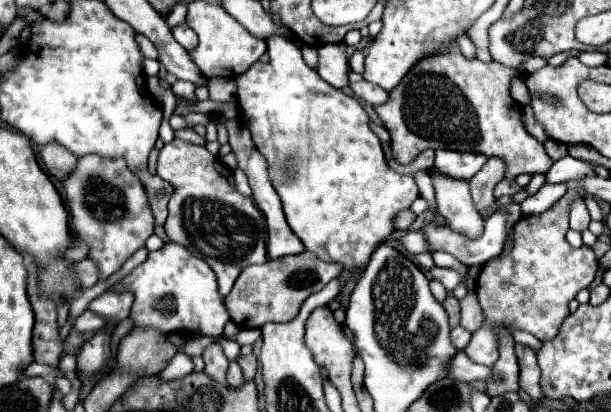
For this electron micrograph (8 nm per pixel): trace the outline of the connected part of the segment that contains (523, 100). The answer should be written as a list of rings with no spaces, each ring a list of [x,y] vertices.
[[[513,78],[513,80],[511,80],[511,96],[513,96],[513,100],[517,100],[519,104],[529,104],[529,102],[531,102],[531,92],[529,92],[529,88],[525,86],[523,78]]]

